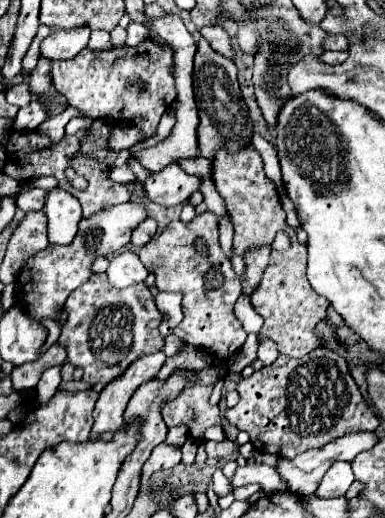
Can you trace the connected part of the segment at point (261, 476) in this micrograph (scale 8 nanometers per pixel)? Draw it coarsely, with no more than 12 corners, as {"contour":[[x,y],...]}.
{"contour":[[266,464],[238,466],[230,478],[232,490],[252,482],[266,494],[288,488],[276,468]]}

